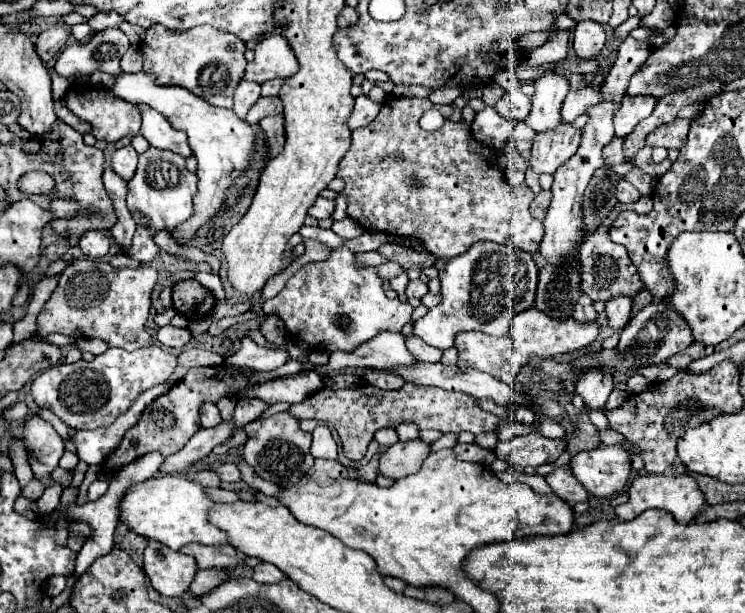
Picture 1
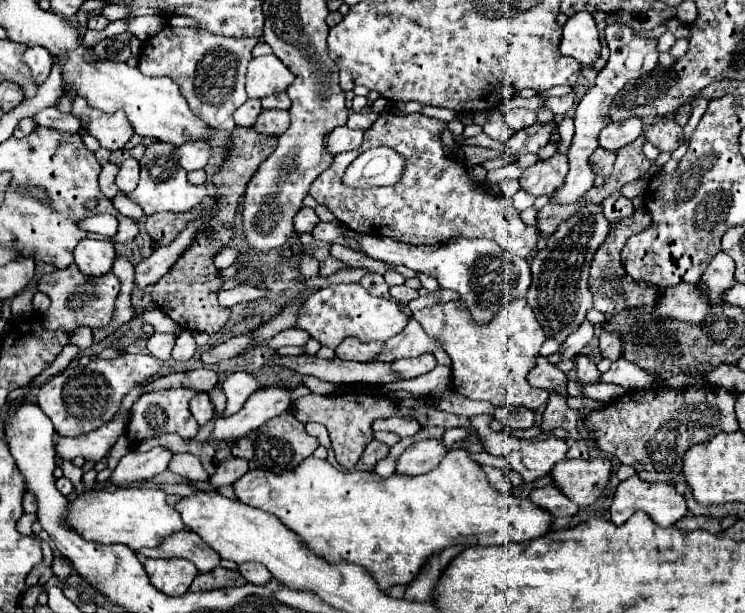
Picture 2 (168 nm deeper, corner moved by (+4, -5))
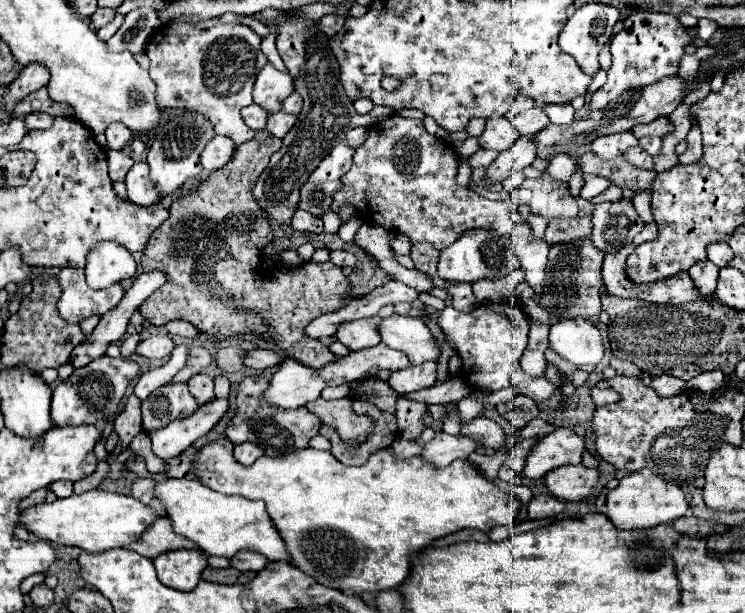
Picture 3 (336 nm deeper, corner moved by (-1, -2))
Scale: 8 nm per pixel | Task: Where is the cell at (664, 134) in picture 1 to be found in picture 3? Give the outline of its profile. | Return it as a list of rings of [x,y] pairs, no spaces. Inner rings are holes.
[[[663,116],[661,120],[653,120],[653,124],[639,124],[637,128],[633,128],[633,134],[637,138],[643,138],[643,136],[665,136],[665,134],[671,134],[673,132],[673,124],[667,116]]]

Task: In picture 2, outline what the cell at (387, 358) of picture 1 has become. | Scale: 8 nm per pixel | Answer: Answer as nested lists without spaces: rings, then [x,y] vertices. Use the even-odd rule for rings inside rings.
[[[350,337],[336,347],[336,357],[350,359],[350,361],[374,361],[380,355],[380,351],[384,351],[384,341],[362,343]]]

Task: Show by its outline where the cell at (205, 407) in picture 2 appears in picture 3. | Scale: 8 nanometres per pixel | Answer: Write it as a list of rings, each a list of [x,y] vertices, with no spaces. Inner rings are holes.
[[[195,374],[189,378],[189,392],[195,396],[197,404],[207,404],[215,398],[213,394],[213,378],[207,374]]]

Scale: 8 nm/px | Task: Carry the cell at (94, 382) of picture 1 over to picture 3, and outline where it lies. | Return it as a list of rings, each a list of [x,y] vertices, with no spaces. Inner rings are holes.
[[[101,356],[93,360],[85,368],[77,368],[67,380],[57,382],[53,388],[51,400],[51,418],[55,426],[79,426],[79,424],[95,424],[97,420],[113,418],[121,402],[125,398],[125,390],[131,380],[139,376],[139,364],[123,358]]]

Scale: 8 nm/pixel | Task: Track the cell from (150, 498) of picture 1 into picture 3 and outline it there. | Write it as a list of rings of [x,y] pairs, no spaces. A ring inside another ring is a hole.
[[[91,490],[83,494],[73,494],[59,498],[53,504],[37,504],[19,514],[17,526],[33,532],[39,540],[47,540],[61,546],[75,546],[87,552],[105,552],[119,548],[137,540],[153,522],[157,520],[155,512],[141,504],[139,500],[105,490]]]

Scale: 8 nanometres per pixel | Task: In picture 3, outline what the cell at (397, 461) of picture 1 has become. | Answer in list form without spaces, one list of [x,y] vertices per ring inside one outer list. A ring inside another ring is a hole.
[[[439,432],[431,442],[423,446],[421,456],[433,466],[443,468],[457,458],[467,458],[469,454],[475,452],[477,446],[479,446],[477,440],[469,436],[451,436],[451,434]]]

